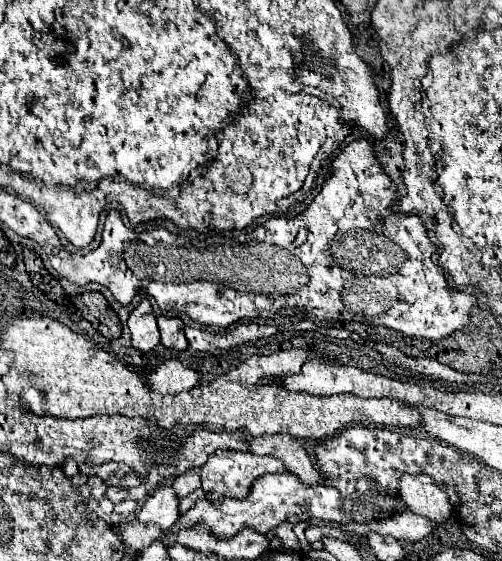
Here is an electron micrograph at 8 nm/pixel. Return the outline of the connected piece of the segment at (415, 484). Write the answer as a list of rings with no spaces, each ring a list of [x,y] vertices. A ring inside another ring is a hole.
[[[402,474],[400,496],[414,514],[422,514],[436,524],[442,524],[452,514],[452,502],[448,494],[426,474]]]

